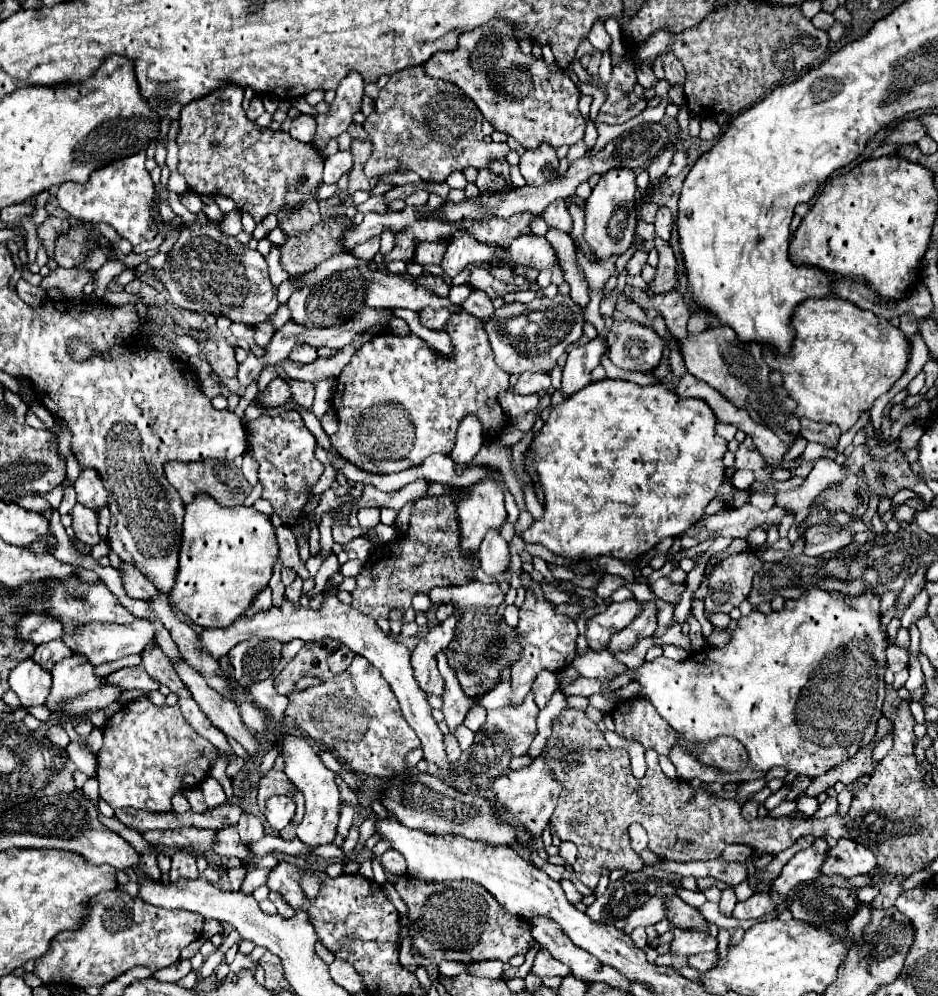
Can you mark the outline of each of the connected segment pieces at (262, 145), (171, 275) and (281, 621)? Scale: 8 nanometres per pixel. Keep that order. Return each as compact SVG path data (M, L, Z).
M226 85L198 101L192 101L182 109L180 131L176 137L176 143L180 149L178 173L186 179L190 191L198 195L230 197L234 199L238 211L250 213L254 221L260 223L268 213L278 213L288 205L294 207L298 201L314 199L312 191L318 187L318 183L322 183L322 161L318 159L318 153L314 151L314 147L292 139L290 133L258 129L254 121L246 119L242 109L242 99L244 99L244 89L236 85Z
M216 221L206 223L204 233L198 233L198 225L182 227L164 267L160 271L148 269L148 273L164 285L176 307L200 315L224 315L230 321L252 327L264 323L280 307L276 287L266 273L264 257L242 245L236 237L218 231Z
M324 595L326 601L322 603L320 611L314 611L314 609L304 609L304 607L294 607L290 605L288 601L284 601L284 605L278 609L278 607L272 607L270 611L262 611L258 615L254 615L252 619L246 619L246 617L238 617L232 625L220 629L220 627L214 627L214 629L204 629L202 635L200 635L200 641L204 645L204 649L220 659L224 655L228 655L228 651L238 645L240 641L246 641L250 637L258 637L258 639L276 639L280 643L286 643L286 641L292 641L292 639L302 639L302 641L318 641L322 637L332 637L332 639L338 639L342 641L348 649L352 649L354 653L366 657L380 673L382 677L388 681L388 685L392 687L398 703L400 703L400 709L402 709L402 715L404 719L408 721L408 725L416 731L418 739L422 741L422 753L424 753L424 759L434 763L438 767L438 777L442 781L446 781L450 785L450 775L452 775L452 767L450 767L450 761L446 757L446 751L444 751L444 737L442 737L442 731L438 729L438 723L434 721L432 717L432 707L428 705L428 699L426 699L426 693L418 687L414 675L412 675L412 667L410 667L410 651L404 643L400 643L398 639L394 639L392 635L384 635L382 629L376 625L376 621L372 617L366 617L364 613L358 613L358 609L338 601L338 597L334 595Z

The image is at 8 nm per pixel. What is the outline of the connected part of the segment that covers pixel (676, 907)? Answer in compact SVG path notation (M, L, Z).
M666 897L666 905L670 905L670 921L674 921L676 927L688 929L688 927L700 927L706 929L706 921L704 917L692 909L690 905L686 905L680 897Z

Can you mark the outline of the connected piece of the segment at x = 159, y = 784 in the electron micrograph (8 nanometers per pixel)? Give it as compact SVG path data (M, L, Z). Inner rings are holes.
M140 697L126 703L112 719L106 721L104 747L98 755L100 799L104 799L112 809L134 807L142 811L172 811L172 797L186 787L200 785L216 757L218 751L186 725L178 707L158 707L150 699Z

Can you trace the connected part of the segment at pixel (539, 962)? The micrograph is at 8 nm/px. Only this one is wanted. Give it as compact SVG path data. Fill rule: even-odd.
M540 949L536 953L534 965L530 969L530 975L538 975L538 977L566 977L570 975L570 967L566 967L564 963L556 961L554 957L550 957L550 953L546 949Z

